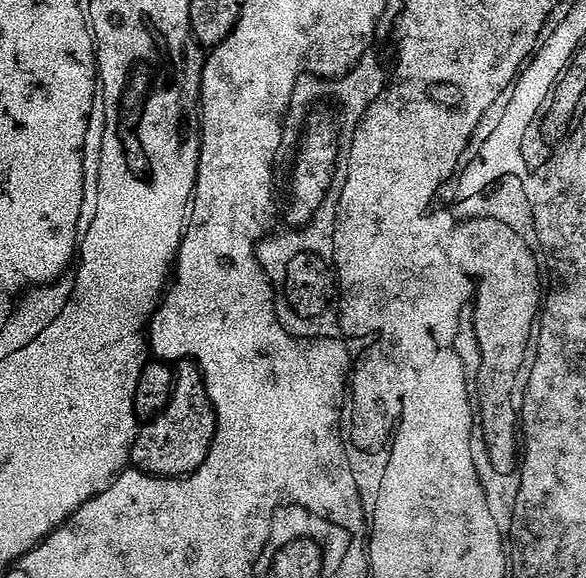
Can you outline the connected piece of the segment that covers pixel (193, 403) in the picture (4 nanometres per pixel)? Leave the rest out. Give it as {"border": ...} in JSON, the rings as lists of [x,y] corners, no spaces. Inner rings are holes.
{"border":[[[183,359],[174,367],[170,402],[163,413],[146,421],[131,451],[134,469],[155,478],[186,478],[195,474],[208,458],[216,434],[216,412],[209,400],[198,363]]]}

